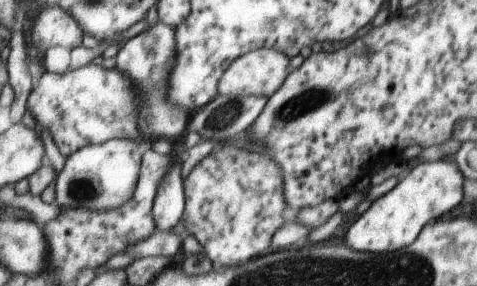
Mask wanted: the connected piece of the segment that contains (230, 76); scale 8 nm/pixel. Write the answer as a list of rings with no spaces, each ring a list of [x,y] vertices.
[[[264,48],[244,54],[225,71],[218,84],[219,95],[234,97],[268,97],[269,99],[284,86],[291,74],[289,72],[289,57],[277,49]]]

